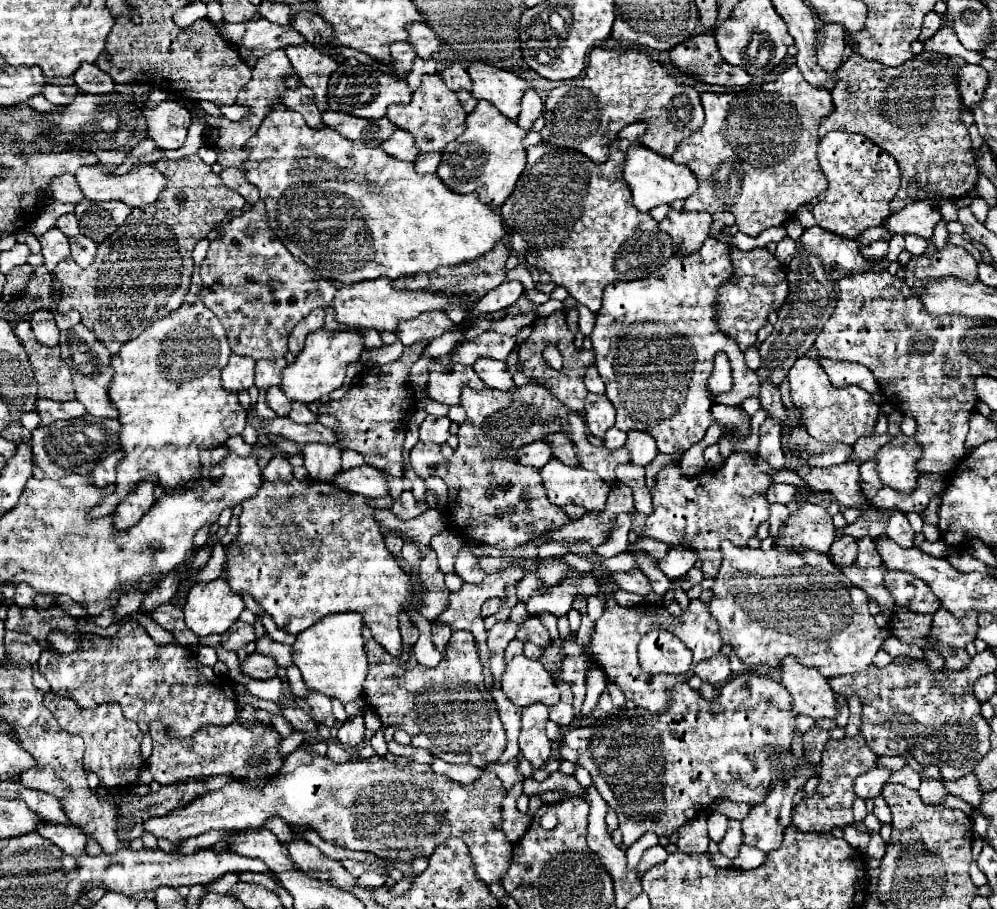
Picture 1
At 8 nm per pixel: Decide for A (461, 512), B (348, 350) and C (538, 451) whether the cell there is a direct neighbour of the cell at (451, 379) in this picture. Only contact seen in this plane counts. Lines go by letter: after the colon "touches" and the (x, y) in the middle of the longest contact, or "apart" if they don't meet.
A: touches (471, 387)
B: apart
C: apart

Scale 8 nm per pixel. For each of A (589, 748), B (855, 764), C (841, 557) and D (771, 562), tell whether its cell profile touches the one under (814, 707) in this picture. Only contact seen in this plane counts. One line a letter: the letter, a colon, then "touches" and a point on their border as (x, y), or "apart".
A: touches (790, 694)
B: apart
C: apart
D: touches (805, 665)

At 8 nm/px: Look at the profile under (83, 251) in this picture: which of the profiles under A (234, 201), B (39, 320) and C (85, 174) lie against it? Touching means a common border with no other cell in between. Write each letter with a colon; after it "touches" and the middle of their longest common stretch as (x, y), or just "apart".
A: touches (90, 263)
B: apart
C: apart

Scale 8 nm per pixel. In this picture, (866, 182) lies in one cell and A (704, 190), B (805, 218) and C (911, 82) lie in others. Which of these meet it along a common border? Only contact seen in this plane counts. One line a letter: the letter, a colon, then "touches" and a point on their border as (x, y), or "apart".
A: touches (821, 169)
B: touches (813, 216)
C: touches (873, 143)

